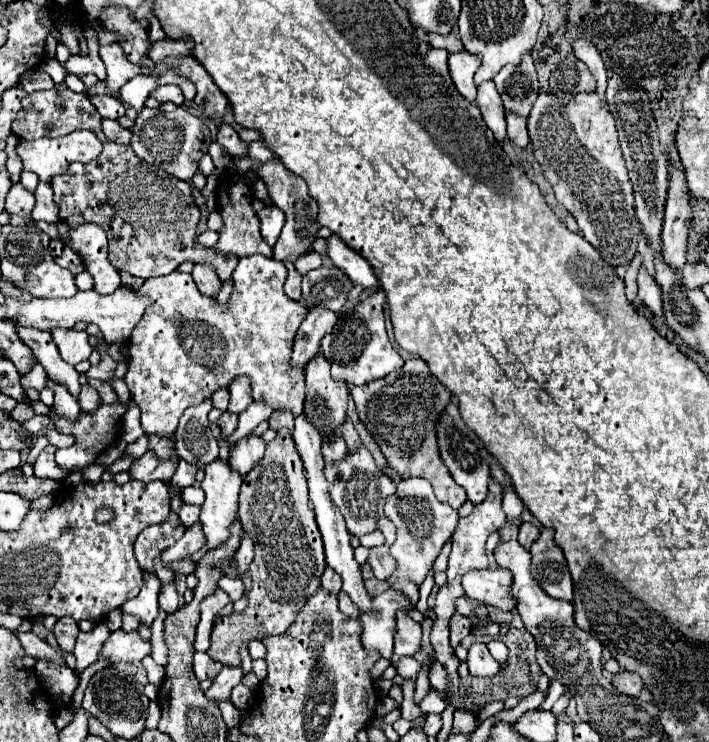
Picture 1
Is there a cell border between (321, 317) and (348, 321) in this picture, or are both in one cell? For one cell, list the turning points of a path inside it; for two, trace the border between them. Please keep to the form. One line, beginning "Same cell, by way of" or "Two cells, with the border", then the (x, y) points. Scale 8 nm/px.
Two cells, with the border (320, 351), (321, 340), (327, 334), (331, 333), (333, 326), (335, 326), (335, 324), (337, 323), (338, 313)

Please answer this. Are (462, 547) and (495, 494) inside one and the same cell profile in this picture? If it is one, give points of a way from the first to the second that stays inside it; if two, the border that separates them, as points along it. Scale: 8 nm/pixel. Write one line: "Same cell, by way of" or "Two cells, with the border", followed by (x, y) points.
Same cell, by way of (483, 518)

